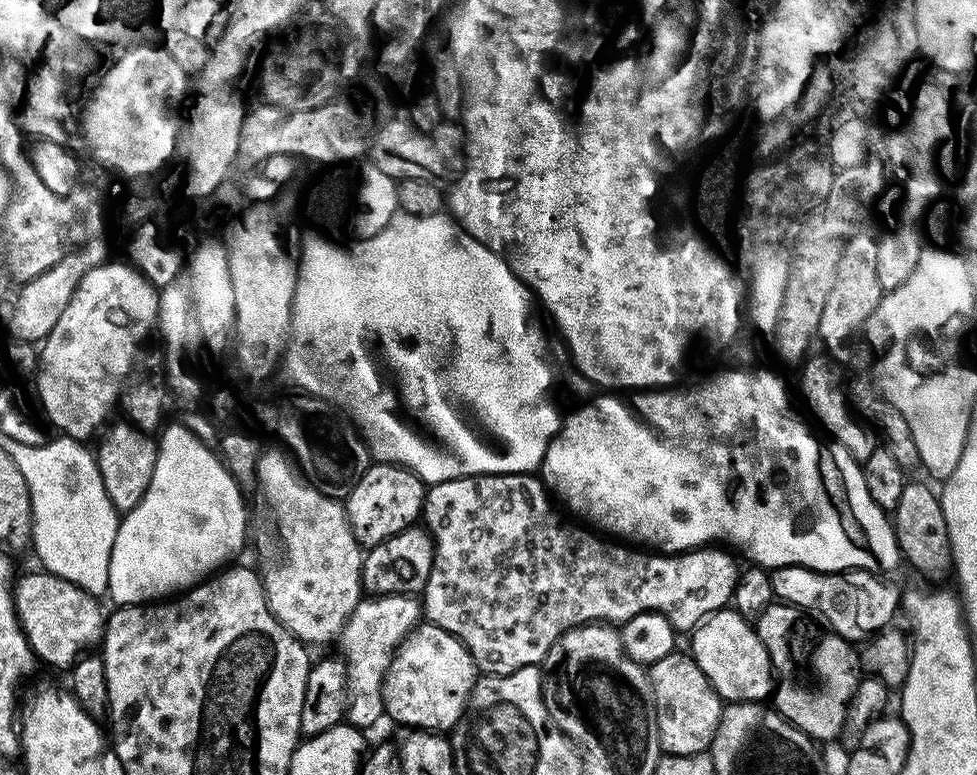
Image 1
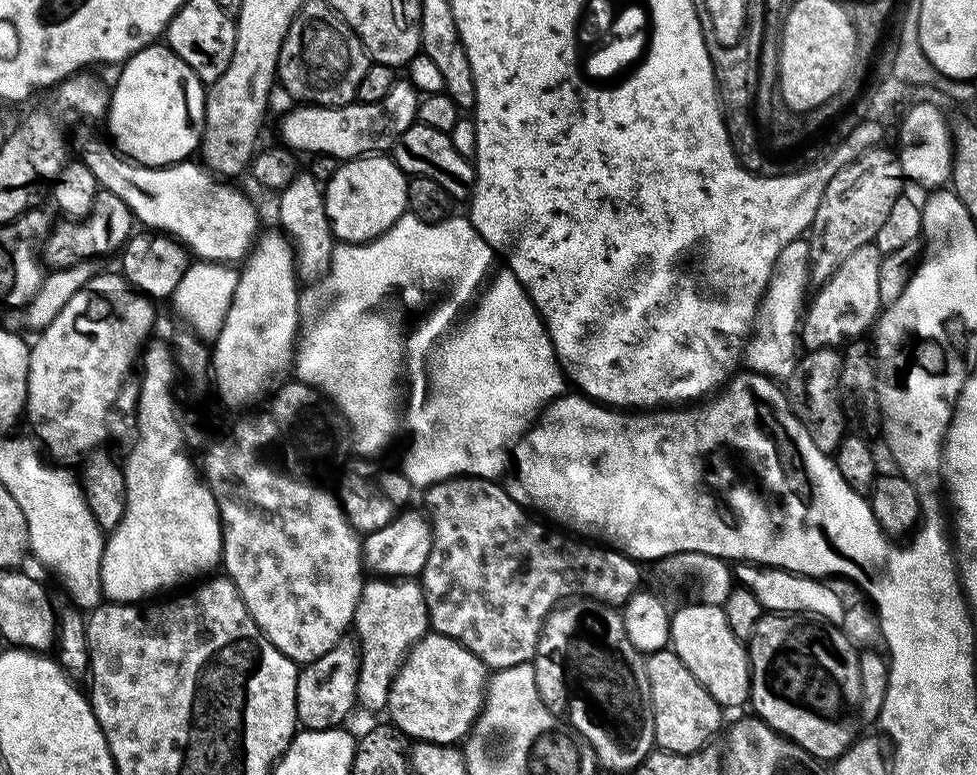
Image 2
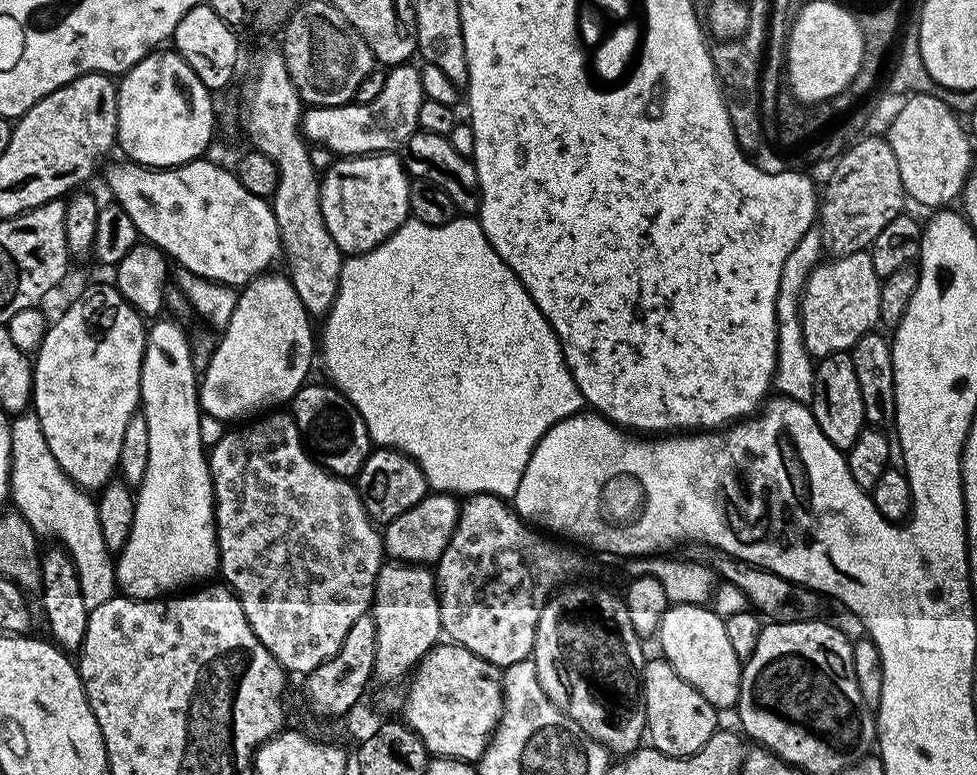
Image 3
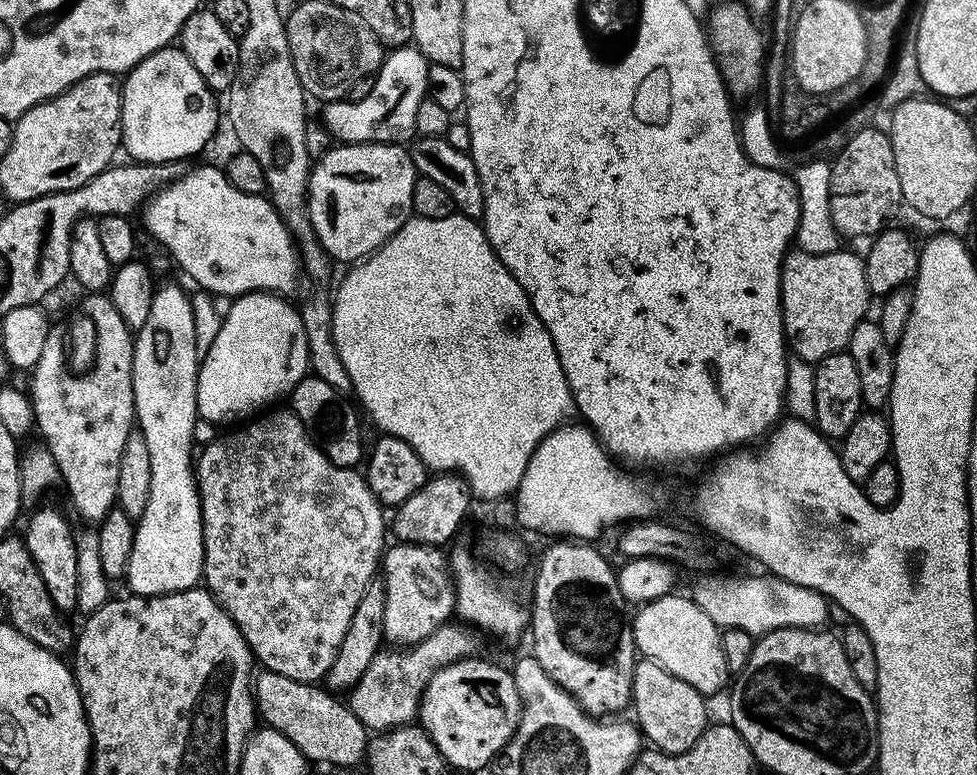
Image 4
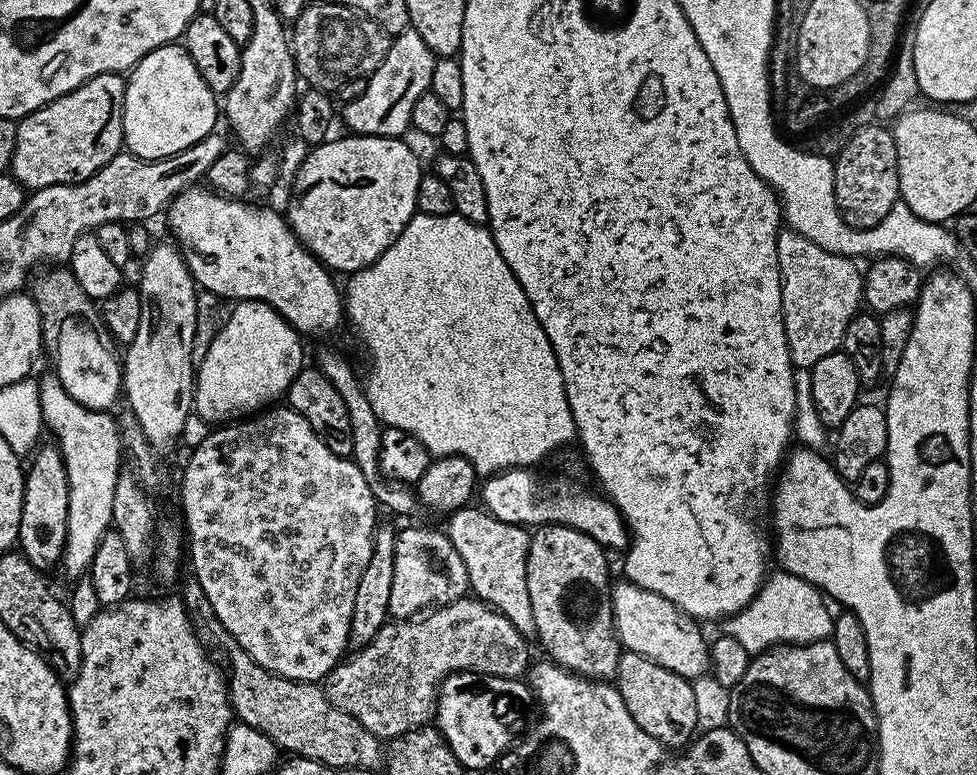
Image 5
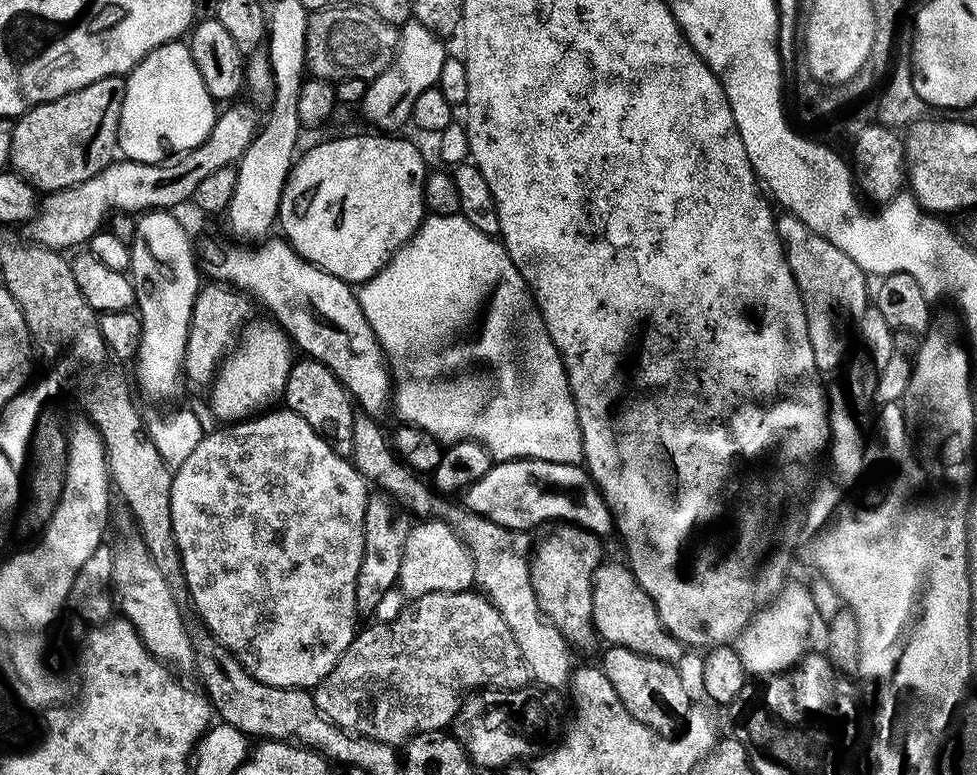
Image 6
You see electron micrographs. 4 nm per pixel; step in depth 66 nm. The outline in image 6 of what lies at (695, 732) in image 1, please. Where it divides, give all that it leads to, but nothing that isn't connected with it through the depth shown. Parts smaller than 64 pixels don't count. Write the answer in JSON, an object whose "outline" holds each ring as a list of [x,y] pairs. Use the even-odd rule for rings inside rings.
{"outline":[[[612,646],[607,650],[609,652],[604,656],[602,667],[606,678],[610,678],[610,686],[618,690],[622,706],[626,706],[626,710],[630,710],[630,714],[647,728],[653,728],[661,734],[671,733],[672,720],[679,716],[680,719],[687,717],[690,711],[690,701],[682,686],[677,665],[667,660],[656,660],[629,648]]]}

